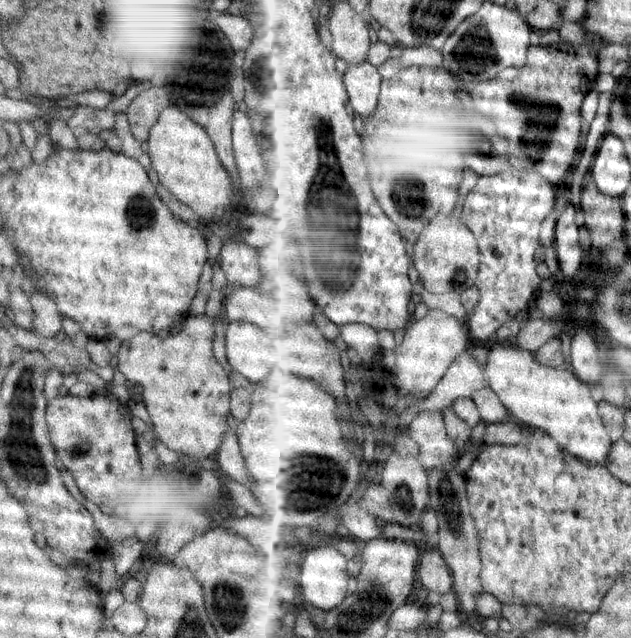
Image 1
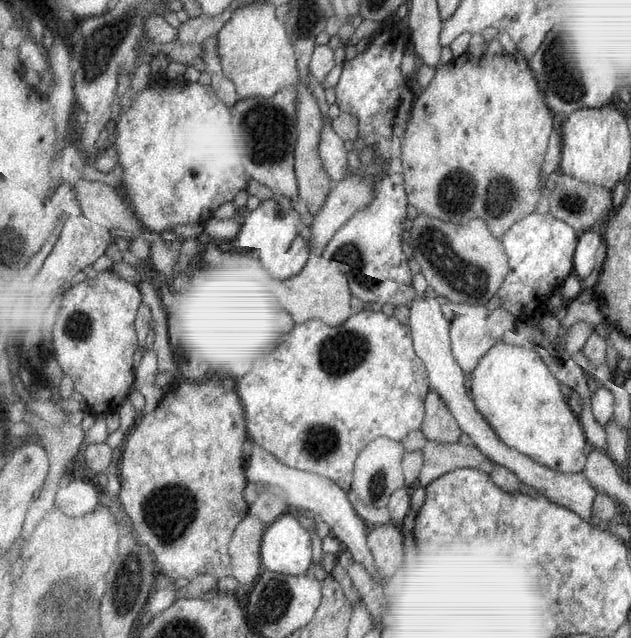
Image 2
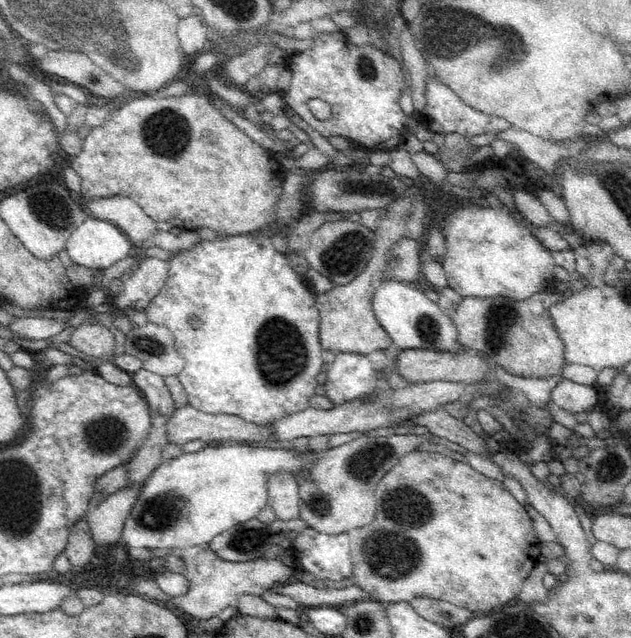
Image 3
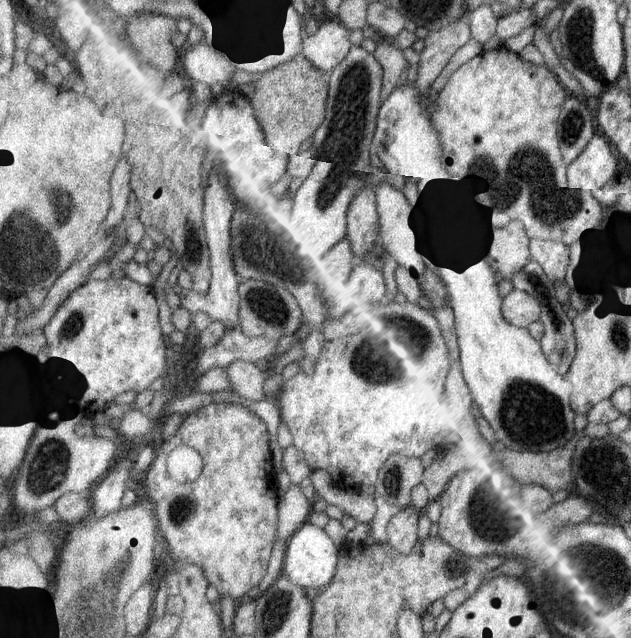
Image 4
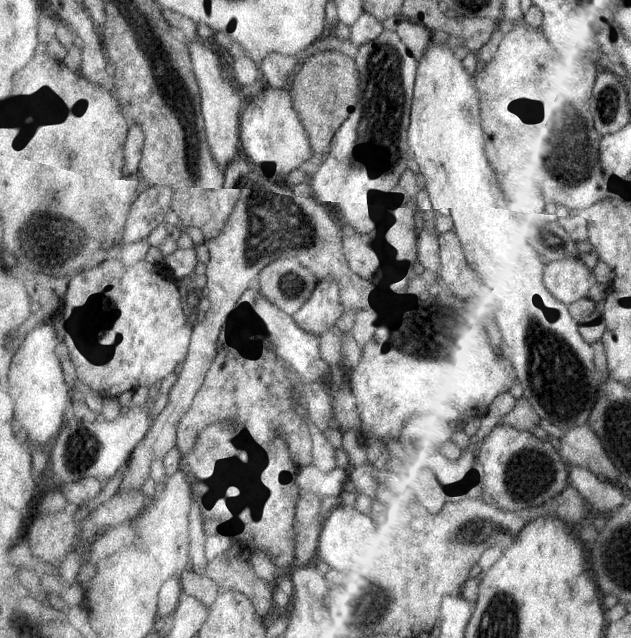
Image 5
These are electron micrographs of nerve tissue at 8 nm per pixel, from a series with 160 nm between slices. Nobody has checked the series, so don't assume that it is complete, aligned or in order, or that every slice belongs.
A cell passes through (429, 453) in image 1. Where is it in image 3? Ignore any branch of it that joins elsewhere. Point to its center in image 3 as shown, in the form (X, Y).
(138, 471)

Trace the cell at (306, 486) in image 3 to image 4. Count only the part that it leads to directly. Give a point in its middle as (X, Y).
(510, 247)

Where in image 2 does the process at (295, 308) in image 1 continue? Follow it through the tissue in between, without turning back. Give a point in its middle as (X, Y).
(349, 196)

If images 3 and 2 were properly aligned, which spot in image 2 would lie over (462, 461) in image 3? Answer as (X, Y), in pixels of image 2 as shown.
(416, 143)

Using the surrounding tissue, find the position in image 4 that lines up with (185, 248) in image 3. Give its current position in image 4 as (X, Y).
(287, 467)

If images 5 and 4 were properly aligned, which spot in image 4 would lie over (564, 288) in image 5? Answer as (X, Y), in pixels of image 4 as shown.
(535, 316)

